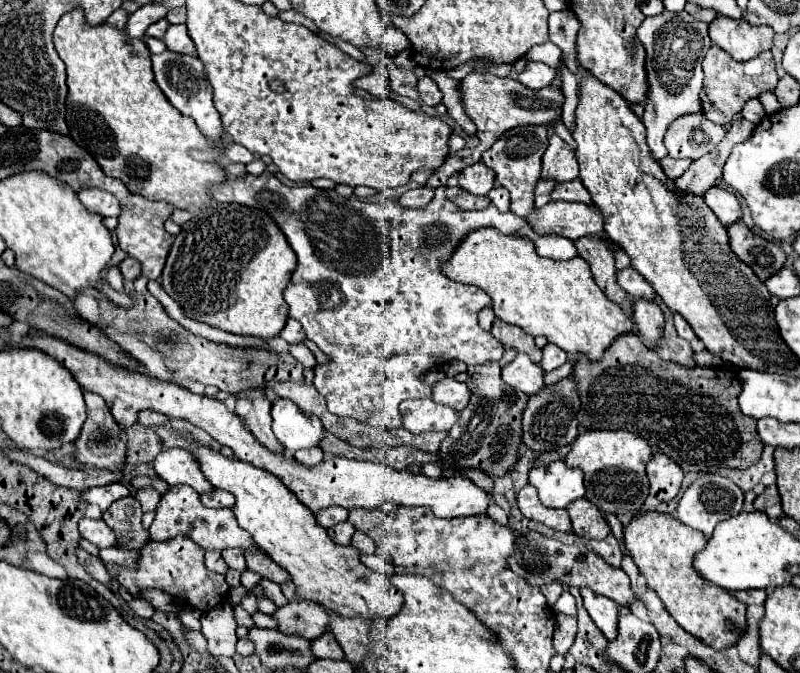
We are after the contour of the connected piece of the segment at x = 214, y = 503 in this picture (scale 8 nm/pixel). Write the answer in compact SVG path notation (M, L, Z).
M213 489L205 495L201 495L201 501L207 507L233 507L233 495L227 491L219 491L219 489Z

